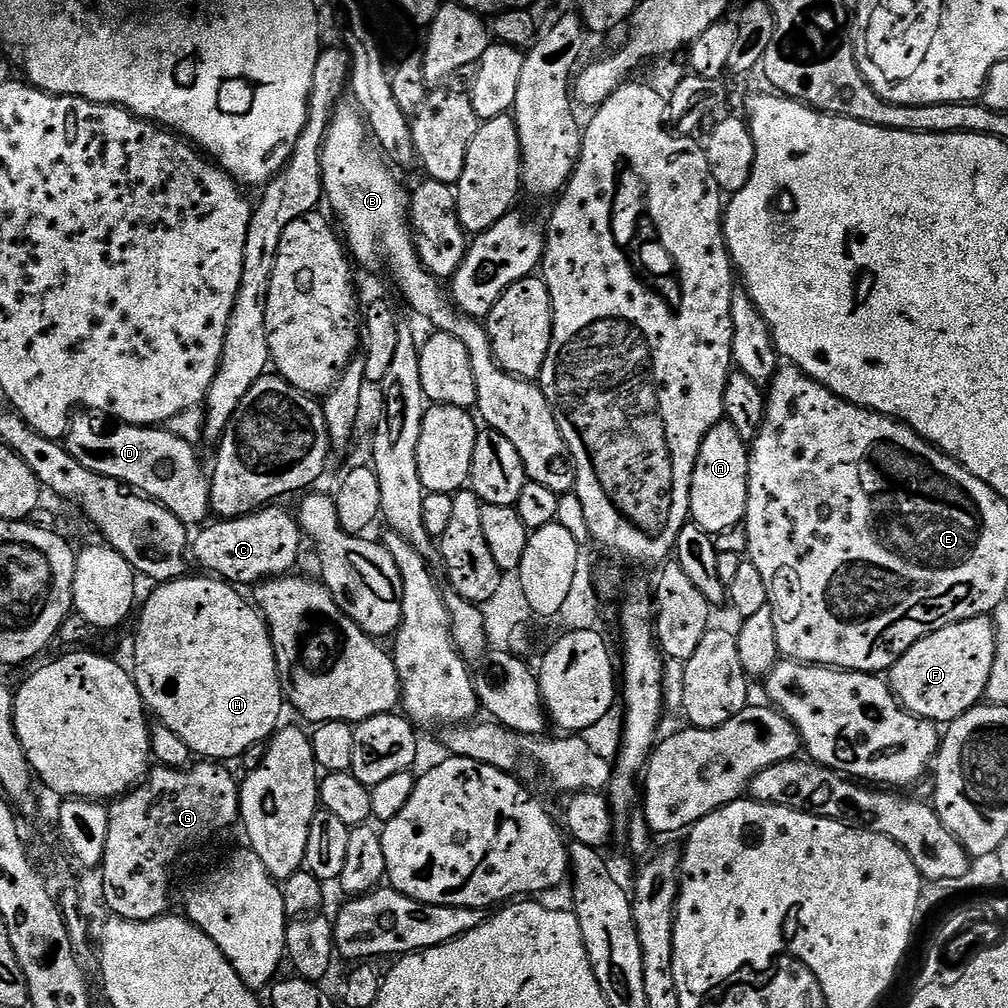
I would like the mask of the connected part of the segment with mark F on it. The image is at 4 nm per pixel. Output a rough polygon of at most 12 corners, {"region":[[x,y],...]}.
{"region":[[991,615],[923,636],[890,669],[903,708],[947,726],[984,700]]}

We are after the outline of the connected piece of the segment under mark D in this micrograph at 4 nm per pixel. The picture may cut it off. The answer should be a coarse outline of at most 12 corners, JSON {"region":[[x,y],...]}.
{"region":[[80,410],[66,447],[86,470],[200,526],[212,506],[193,444]]}

